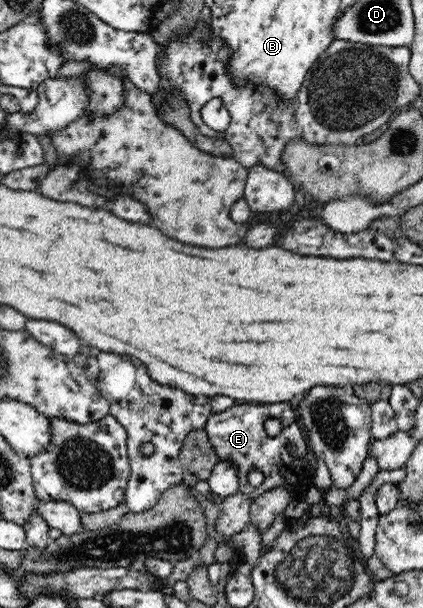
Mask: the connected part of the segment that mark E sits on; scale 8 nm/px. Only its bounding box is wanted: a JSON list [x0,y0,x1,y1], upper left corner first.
[205,402,314,500]

